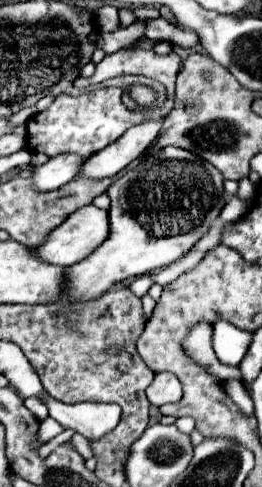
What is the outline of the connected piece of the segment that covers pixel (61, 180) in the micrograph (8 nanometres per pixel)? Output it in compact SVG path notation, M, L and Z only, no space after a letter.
M77 154L55 156L55 158L49 158L45 164L35 166L29 180L31 180L33 188L37 188L39 192L51 192L51 190L57 190L63 184L71 182L77 176L83 162L85 162L85 158L81 158Z

